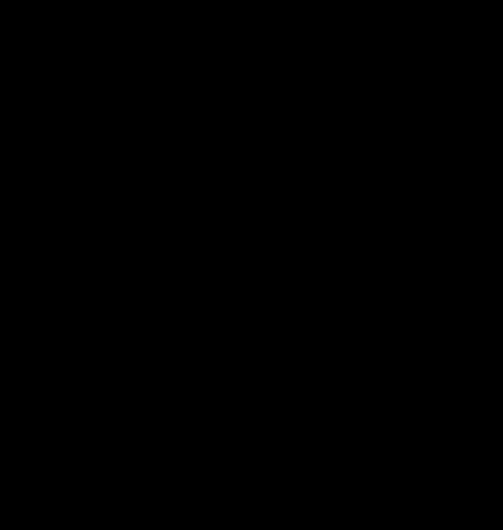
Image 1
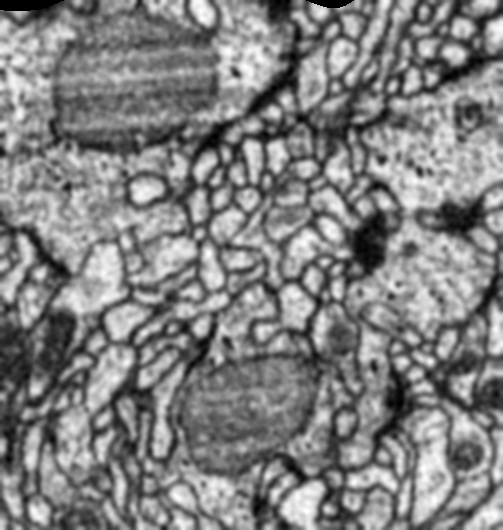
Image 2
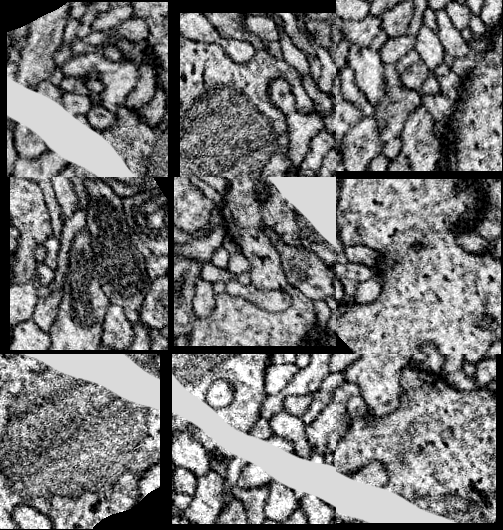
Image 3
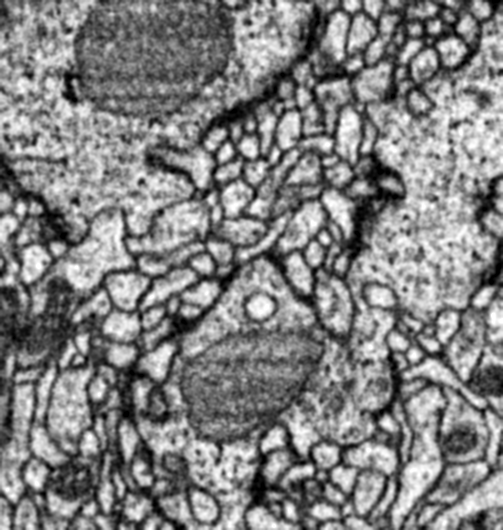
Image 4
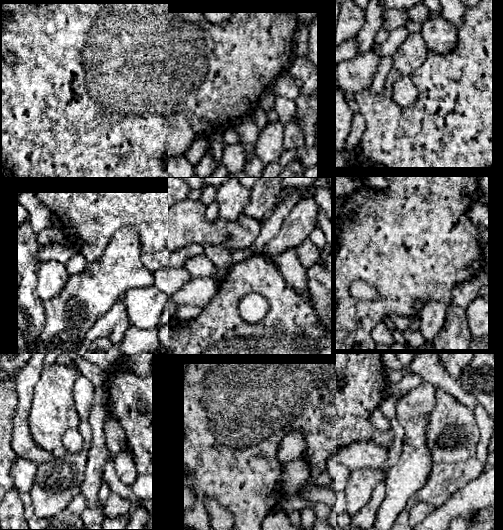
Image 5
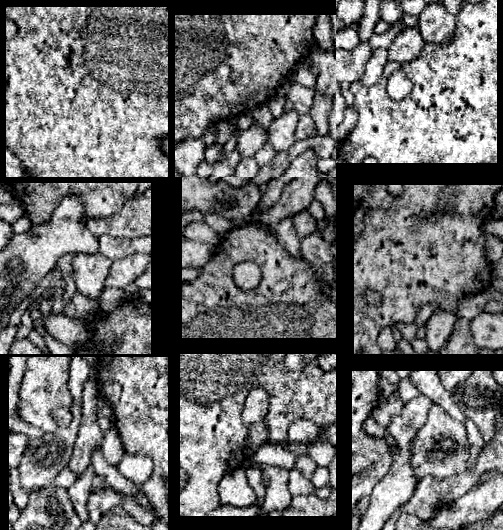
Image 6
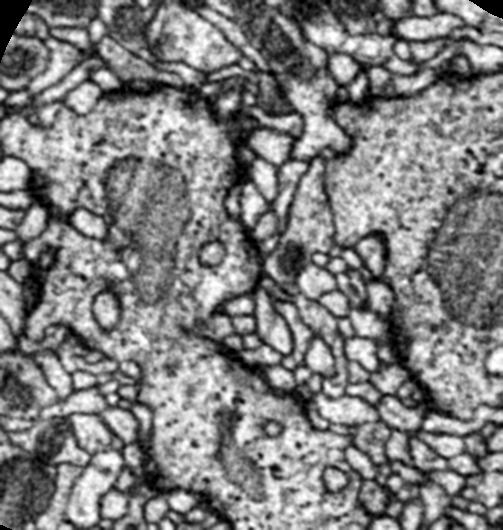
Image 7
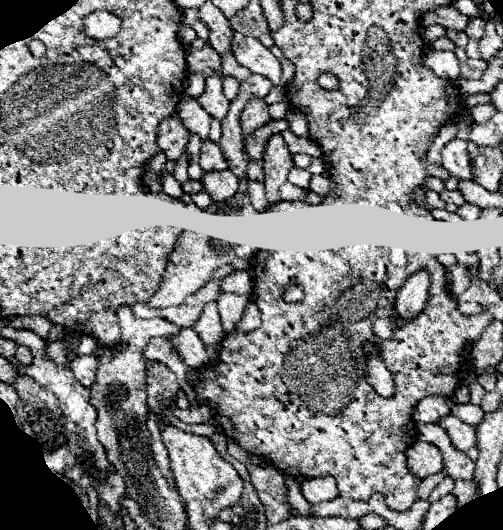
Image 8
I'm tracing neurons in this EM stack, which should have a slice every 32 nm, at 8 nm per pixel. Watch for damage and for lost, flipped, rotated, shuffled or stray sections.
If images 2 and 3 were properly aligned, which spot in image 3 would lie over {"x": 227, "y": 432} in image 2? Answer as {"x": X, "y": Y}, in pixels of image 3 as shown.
{"x": 219, "y": 132}

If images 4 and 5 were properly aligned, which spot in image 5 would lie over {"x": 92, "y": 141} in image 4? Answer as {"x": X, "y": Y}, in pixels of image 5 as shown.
{"x": 94, "y": 144}

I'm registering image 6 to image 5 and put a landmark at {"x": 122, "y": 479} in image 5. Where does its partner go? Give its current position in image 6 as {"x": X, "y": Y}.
{"x": 109, "y": 460}

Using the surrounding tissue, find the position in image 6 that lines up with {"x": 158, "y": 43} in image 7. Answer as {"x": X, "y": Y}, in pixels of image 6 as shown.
{"x": 59, "y": 414}

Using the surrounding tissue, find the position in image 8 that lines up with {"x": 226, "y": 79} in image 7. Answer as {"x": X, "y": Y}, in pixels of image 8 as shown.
{"x": 190, "y": 421}

